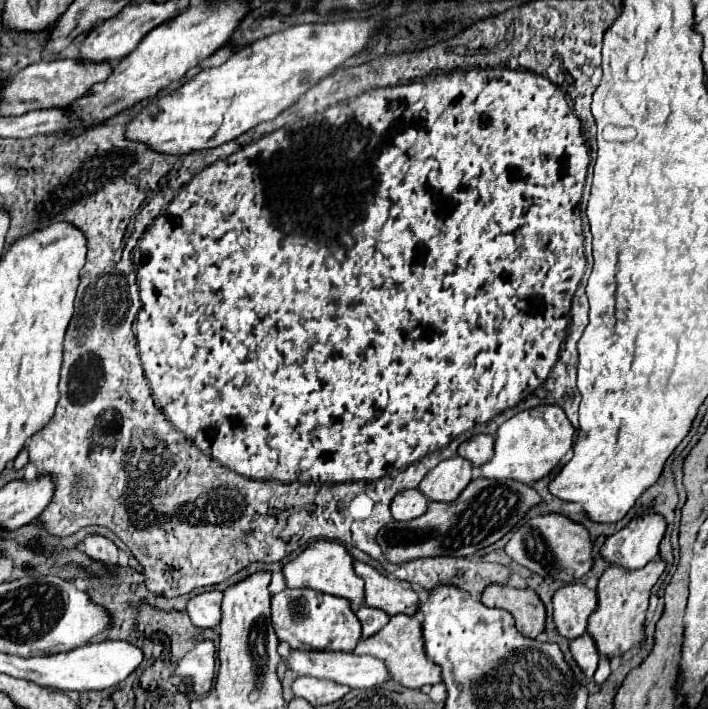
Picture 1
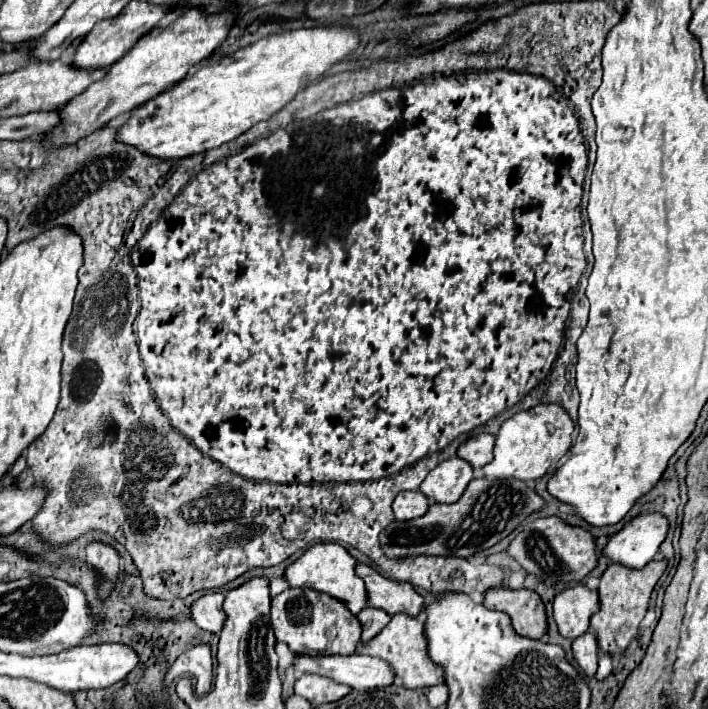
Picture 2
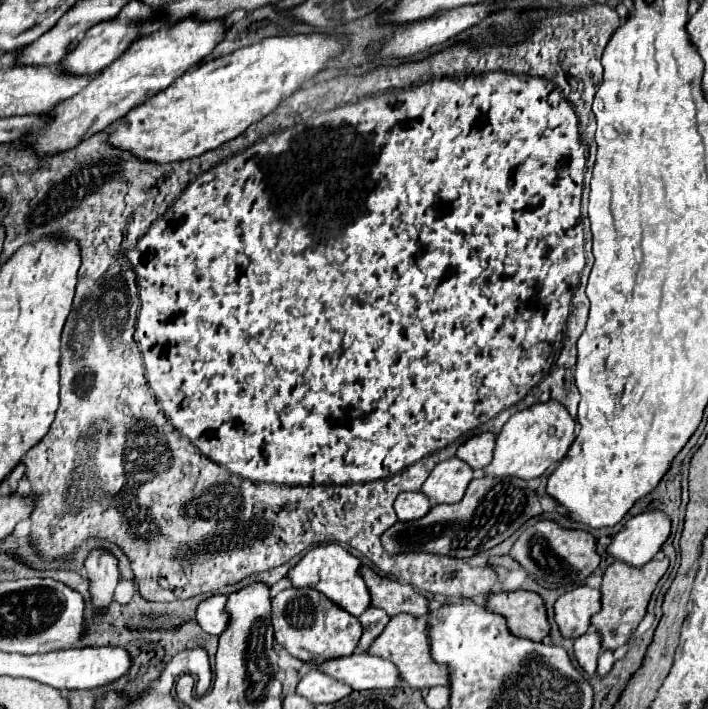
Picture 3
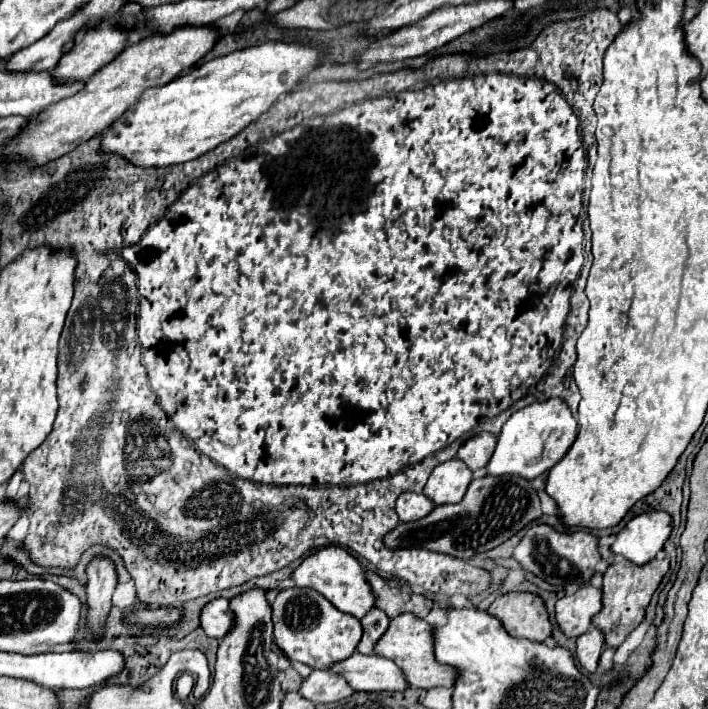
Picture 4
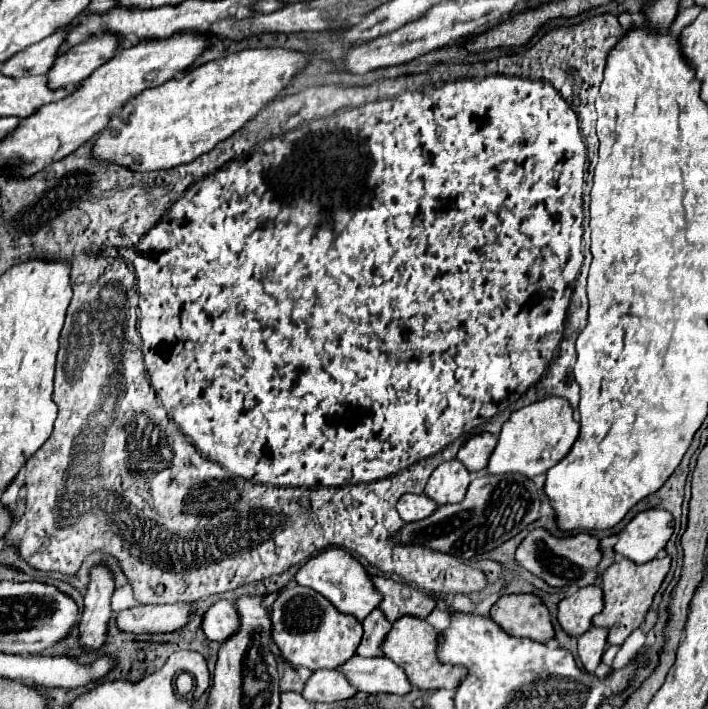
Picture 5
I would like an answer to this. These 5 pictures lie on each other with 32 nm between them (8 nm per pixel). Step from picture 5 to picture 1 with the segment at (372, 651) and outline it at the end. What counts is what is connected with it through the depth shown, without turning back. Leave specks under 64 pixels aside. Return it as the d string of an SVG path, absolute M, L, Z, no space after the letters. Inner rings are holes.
M360 606L356 612L358 620L362 622L362 636L372 636L376 634L380 628L384 628L390 620L390 616L384 610L378 608L370 608L370 606Z

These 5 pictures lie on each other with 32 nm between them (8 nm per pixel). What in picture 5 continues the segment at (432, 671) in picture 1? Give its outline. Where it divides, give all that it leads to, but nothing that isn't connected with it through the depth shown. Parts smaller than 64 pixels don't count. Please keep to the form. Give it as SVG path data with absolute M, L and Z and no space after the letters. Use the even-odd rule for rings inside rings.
M402 616L392 622L392 632L388 632L388 640L384 640L384 656L404 668L410 684L420 690L436 690L436 688L450 688L454 690L460 680L464 678L462 666L446 666L436 658L436 640L438 632L422 618L416 616Z

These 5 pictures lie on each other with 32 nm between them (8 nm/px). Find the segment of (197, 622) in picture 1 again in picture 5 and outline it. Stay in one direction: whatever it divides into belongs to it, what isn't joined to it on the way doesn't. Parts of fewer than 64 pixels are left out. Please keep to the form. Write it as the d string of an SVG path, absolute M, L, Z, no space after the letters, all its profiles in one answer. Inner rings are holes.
M218 600L202 618L202 630L210 640L224 642L238 630L238 614L228 600Z

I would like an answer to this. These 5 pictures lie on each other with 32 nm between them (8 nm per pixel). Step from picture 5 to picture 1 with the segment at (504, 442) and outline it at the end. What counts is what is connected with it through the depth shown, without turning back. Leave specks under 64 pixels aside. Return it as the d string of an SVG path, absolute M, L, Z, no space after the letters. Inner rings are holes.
M536 406L524 410L510 420L506 420L496 432L494 456L490 462L480 466L484 478L492 480L518 480L524 484L532 484L544 476L548 476L564 458L564 454L574 444L574 428L566 418L560 406Z

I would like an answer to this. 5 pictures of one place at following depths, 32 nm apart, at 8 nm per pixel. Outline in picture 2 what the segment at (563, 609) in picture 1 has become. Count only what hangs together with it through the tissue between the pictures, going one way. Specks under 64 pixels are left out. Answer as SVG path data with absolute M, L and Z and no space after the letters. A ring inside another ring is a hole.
M584 584L570 586L554 598L554 620L564 638L578 638L588 630L590 616L600 608L598 592Z

